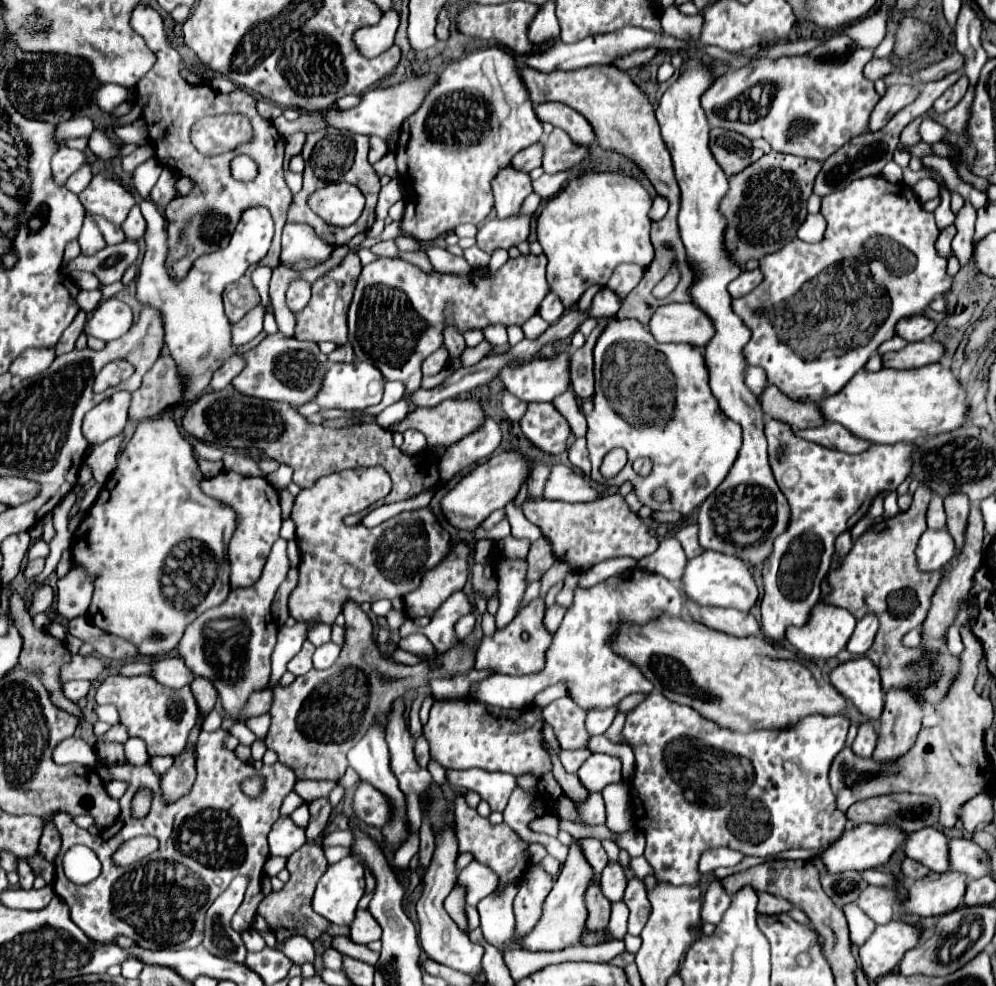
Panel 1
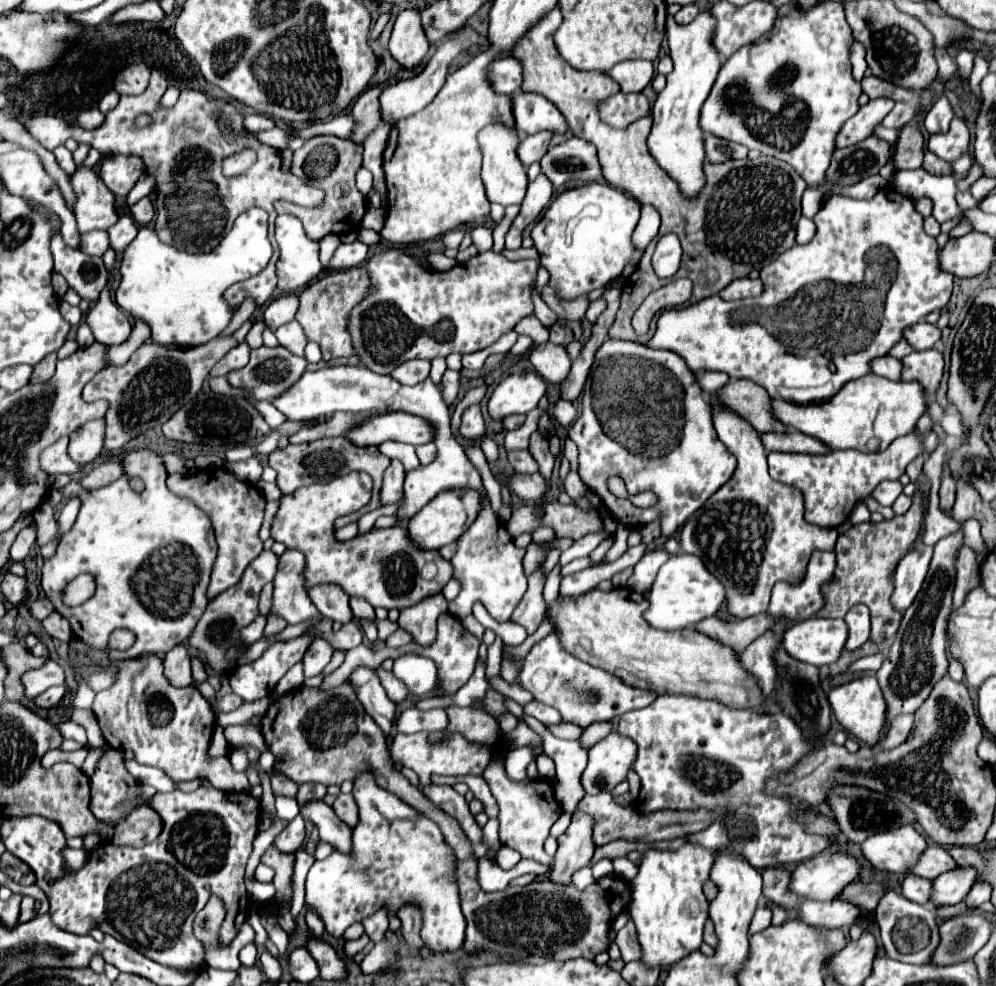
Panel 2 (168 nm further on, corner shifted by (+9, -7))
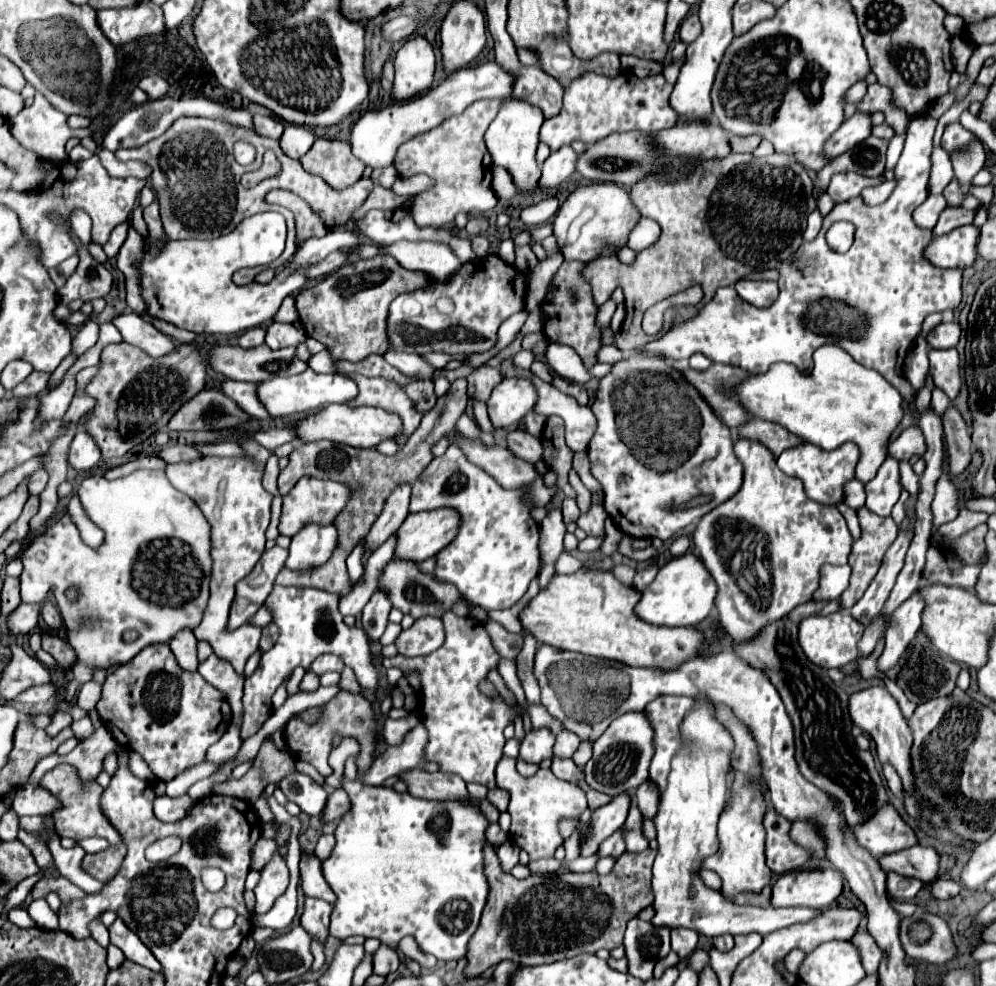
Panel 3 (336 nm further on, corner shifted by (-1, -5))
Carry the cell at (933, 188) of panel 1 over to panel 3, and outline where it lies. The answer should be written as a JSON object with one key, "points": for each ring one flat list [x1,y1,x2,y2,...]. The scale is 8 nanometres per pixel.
{"points":[[928,195,928,199,920,207,916,207,912,219,918,227,934,229,936,221,938,221,938,215,942,213,944,207,946,207,946,199,942,195]]}

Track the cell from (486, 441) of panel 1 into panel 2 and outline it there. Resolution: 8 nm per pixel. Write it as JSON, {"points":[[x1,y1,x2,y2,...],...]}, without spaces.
{"points":[[472,405,464,411,460,435,468,441,474,441,474,443,482,441,482,437,486,435,486,427,484,427,484,419,480,413,480,405]]}

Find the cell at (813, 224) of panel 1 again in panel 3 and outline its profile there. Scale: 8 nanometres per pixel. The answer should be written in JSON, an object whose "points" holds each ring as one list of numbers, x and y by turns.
{"points":[[814,211,814,213,808,217,808,229,804,231,804,239,806,239,806,241,812,241,812,239,818,235,820,227,822,227,822,215,820,215,820,211]]}

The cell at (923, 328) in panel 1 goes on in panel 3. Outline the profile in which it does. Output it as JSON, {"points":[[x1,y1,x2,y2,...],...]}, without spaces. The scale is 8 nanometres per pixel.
{"points":[[940,323,934,331,928,335,928,345,932,349,952,349,960,341,960,325,958,323]]}

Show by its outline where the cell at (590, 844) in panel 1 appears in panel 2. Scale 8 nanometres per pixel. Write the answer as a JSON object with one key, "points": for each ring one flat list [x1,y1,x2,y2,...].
{"points":[[600,859,594,867,592,867,592,875,594,879,602,879,602,877,612,877,614,871,612,871,612,861,610,859]]}

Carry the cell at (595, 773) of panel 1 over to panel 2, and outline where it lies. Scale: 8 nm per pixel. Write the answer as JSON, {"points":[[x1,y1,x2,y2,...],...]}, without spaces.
{"points":[[614,731,600,739,588,755,588,767,584,769,580,783,588,795,596,795,604,787,606,791,612,791,626,779,626,773,636,759,636,743]]}

